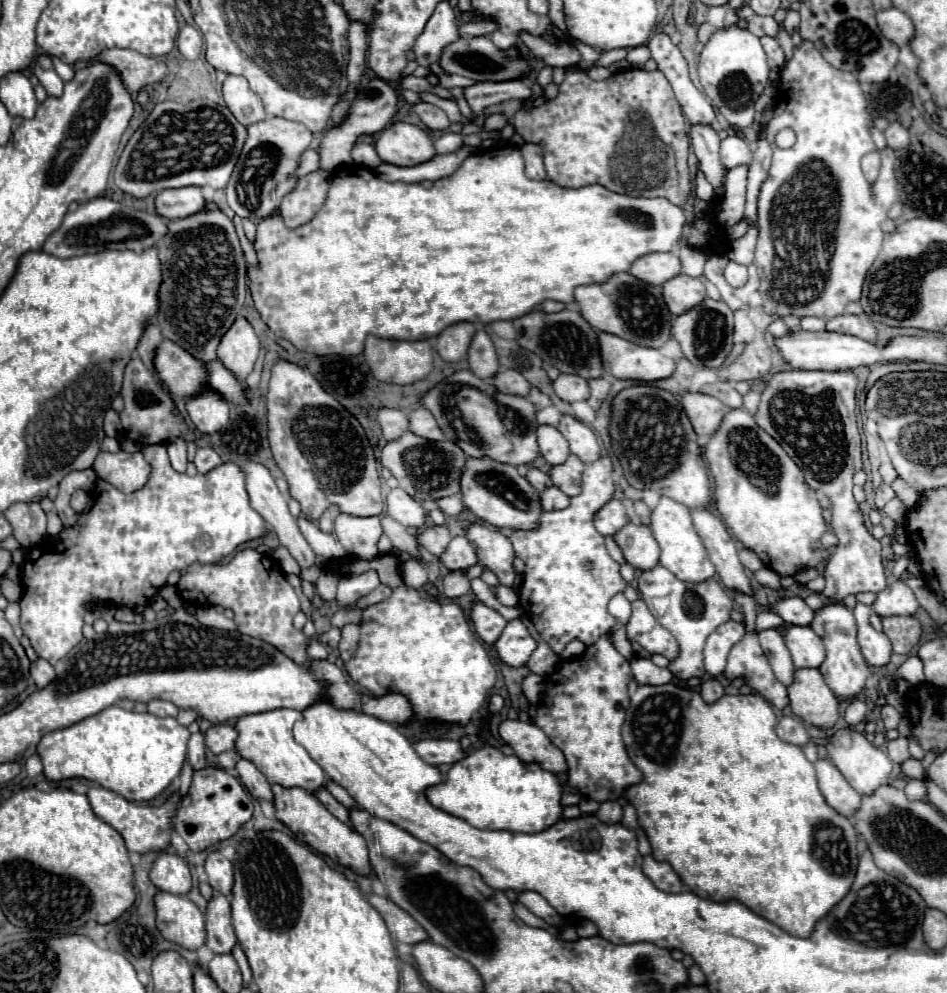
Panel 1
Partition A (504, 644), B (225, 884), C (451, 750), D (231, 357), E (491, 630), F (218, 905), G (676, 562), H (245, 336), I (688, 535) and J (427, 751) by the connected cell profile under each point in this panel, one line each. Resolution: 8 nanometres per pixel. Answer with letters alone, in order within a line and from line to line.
A
B
C J
D H
E
F
G I

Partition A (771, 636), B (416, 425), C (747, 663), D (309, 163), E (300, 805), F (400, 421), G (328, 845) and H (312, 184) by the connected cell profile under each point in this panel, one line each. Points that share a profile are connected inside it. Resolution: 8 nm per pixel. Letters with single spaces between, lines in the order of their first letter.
A
B
C
D
E G
F
H

